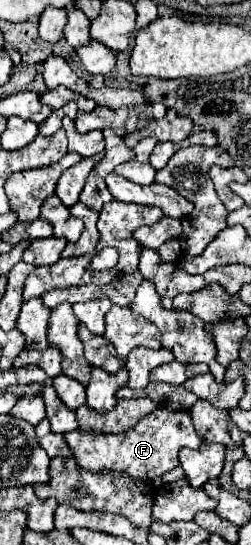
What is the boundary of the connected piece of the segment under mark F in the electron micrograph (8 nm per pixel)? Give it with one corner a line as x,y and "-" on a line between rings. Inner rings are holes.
157,408
153,414
145,416
131,432
125,434
93,434
83,430
73,430
65,434
67,444
73,450
73,458
85,470
117,470
127,472
133,478
155,480
165,472
179,466
177,452
181,448
197,448
203,440
197,436
189,412

